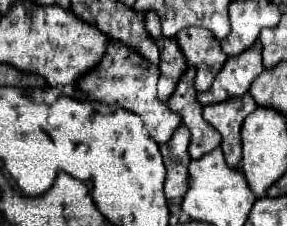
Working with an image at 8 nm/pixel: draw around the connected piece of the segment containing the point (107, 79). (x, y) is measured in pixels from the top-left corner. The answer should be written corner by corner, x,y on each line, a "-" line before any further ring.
109,41
105,55
101,57
99,65
77,79
77,85
83,93
91,95
97,101
103,101
113,107
125,107
133,113
137,113
149,135
157,143
169,141
169,137
175,133
175,129
181,125
179,113
171,111
163,101
157,99
157,79
159,79
159,67
149,63
143,55
137,53
137,49
131,49
123,43

